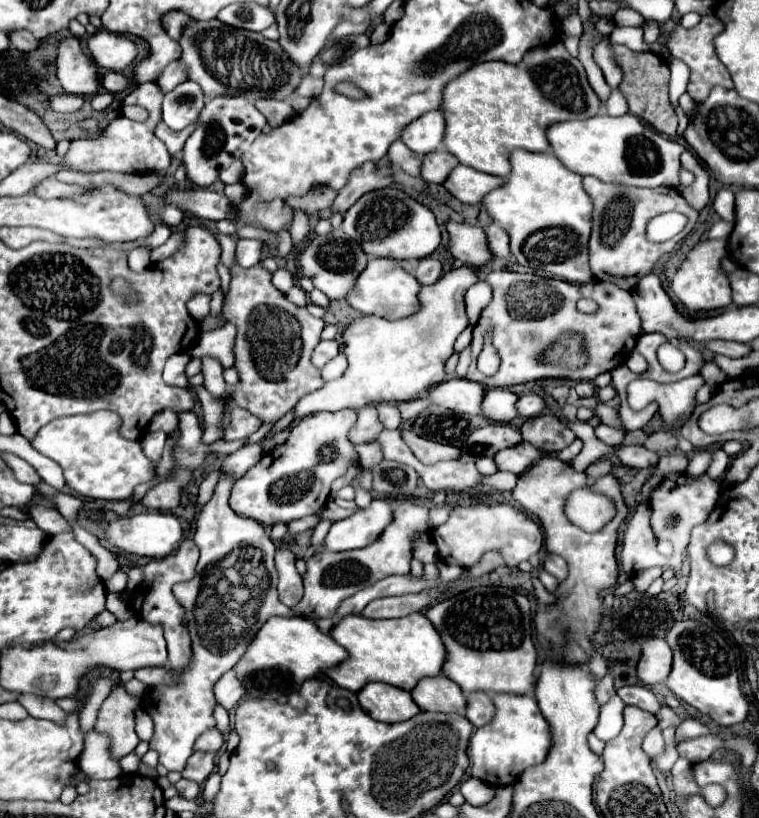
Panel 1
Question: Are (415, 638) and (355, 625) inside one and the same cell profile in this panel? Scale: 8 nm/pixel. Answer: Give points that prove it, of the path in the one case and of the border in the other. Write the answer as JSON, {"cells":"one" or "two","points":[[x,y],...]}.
{"cells":"one","points":[[399,641]]}

